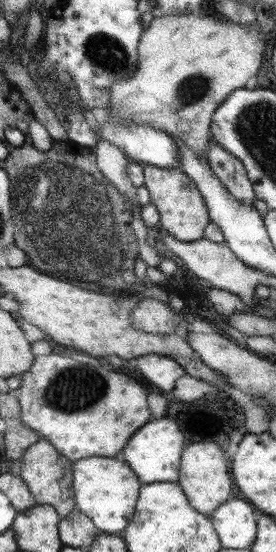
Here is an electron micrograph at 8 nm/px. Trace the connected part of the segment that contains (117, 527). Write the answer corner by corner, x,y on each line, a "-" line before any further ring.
85,457
73,463
73,488
77,508
92,520
101,533
120,535
125,530
136,510
141,487
135,473
120,457

